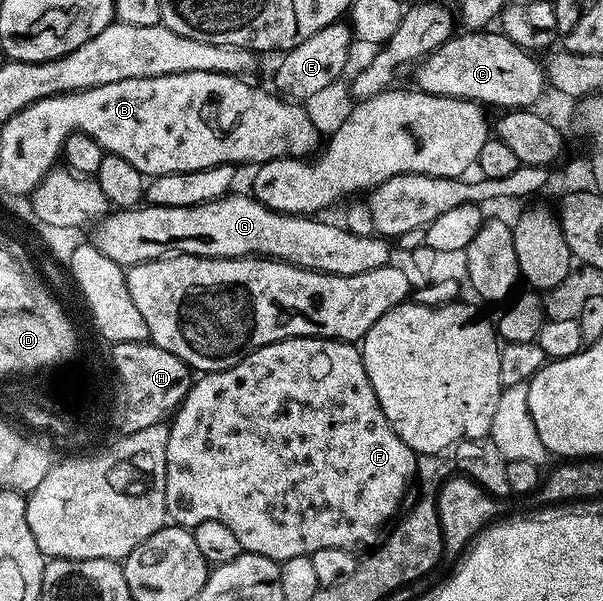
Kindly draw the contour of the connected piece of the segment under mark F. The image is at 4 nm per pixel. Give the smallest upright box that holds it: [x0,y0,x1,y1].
[165,336,417,562]

